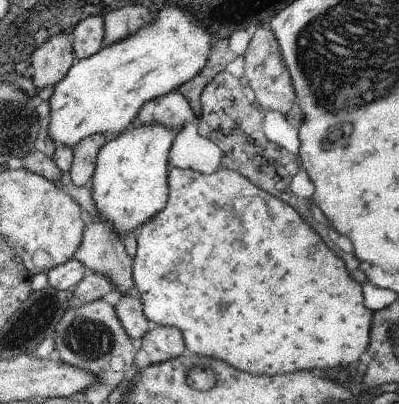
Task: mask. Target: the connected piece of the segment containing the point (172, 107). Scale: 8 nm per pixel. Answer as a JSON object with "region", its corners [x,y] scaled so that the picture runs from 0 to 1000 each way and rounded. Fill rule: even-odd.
{"region":[[[426,225],[411,240],[386,240],[376,250],[366,250],[341,285],[346,304],[356,309],[411,309],[426,314],[436,324],[451,324],[461,314],[461,304],[491,304],[491,285],[481,280],[471,250],[446,230],[446,225]]]}

